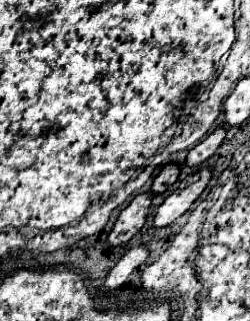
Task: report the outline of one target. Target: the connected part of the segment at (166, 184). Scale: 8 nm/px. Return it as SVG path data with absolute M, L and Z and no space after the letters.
M166 164L160 174L154 178L154 184L152 184L152 192L154 194L162 194L166 192L180 176L180 166L178 164Z

